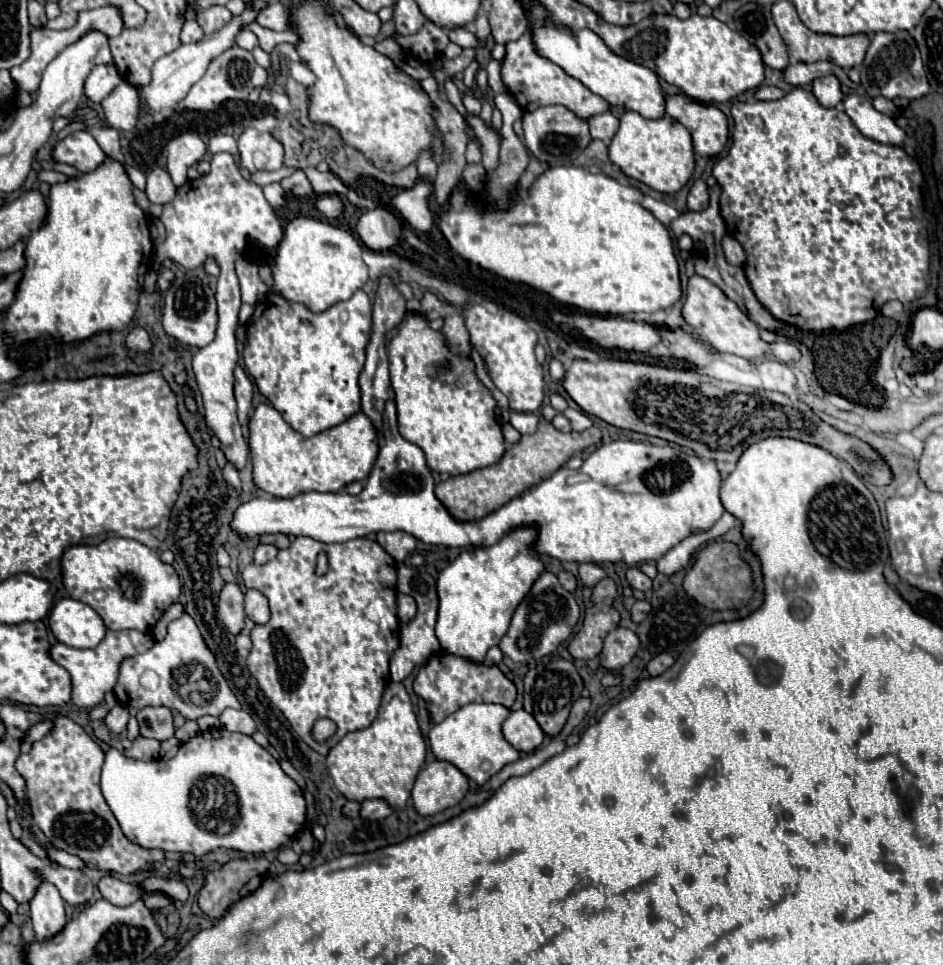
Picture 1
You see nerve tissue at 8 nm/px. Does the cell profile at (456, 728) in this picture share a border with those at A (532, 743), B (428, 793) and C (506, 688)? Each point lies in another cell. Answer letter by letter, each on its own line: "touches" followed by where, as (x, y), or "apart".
A: touches (506, 738)
B: touches (456, 767)
C: touches (471, 703)

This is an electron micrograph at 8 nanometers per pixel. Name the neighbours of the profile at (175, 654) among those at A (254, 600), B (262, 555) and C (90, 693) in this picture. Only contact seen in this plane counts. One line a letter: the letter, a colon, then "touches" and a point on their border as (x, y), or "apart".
A: apart
B: apart
C: touches (129, 657)

